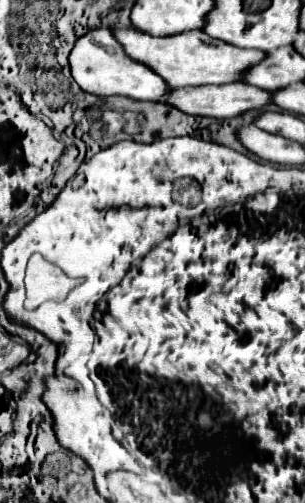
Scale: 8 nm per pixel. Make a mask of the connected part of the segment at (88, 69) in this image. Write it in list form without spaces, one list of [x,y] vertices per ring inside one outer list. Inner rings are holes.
[[[107,27],[91,29],[75,41],[69,53],[69,67],[77,85],[97,97],[123,95],[135,101],[161,101],[169,93],[169,87],[157,73],[153,73],[145,65],[139,65],[137,61],[131,61],[123,53],[123,47],[115,41]]]

